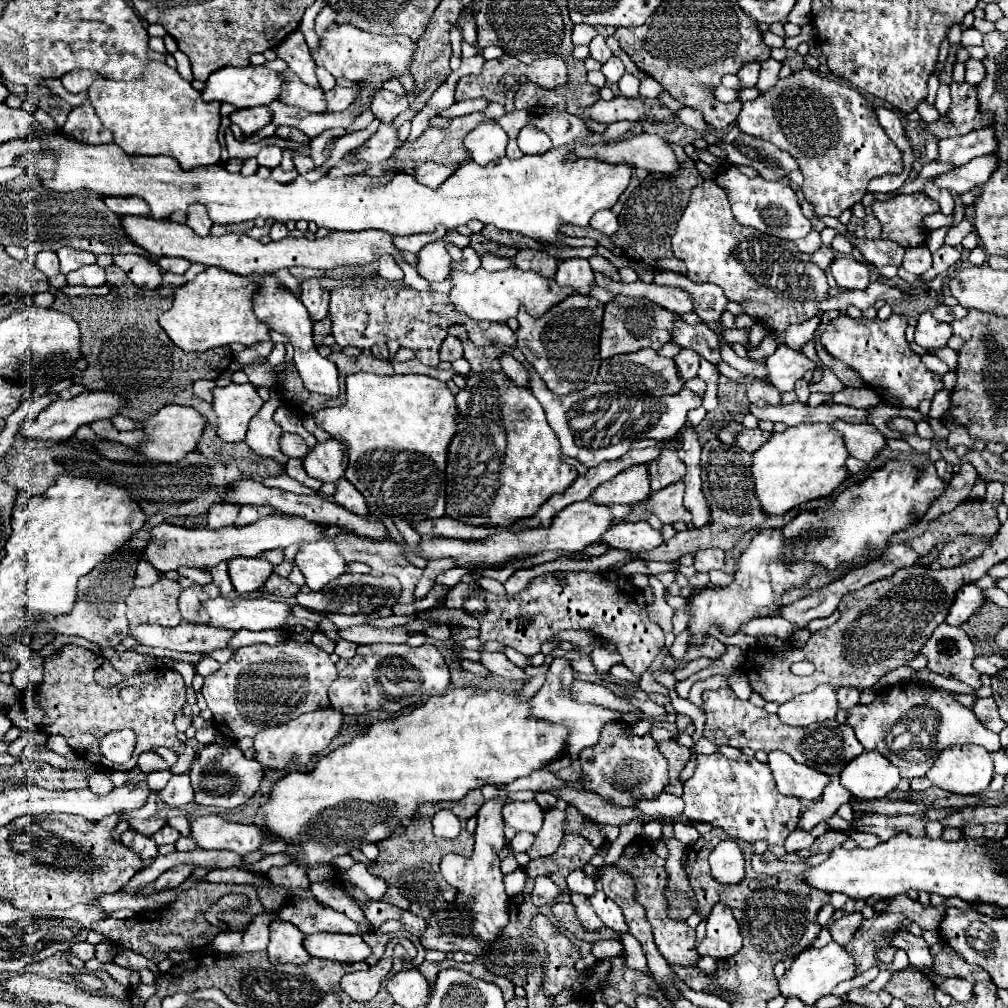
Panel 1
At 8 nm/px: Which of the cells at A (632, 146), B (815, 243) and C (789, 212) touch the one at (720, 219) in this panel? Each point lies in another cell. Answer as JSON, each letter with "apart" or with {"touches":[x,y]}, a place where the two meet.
{"A":"apart","B":{"touches":[801,251]},"C":{"touches":[747,225]}}

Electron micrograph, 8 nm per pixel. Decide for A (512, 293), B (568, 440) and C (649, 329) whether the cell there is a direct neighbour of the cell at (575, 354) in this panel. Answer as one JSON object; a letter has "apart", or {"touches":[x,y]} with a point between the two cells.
{"A":{"touches":[545,313]},"B":{"touches":[555,393]},"C":{"touches":[600,333]}}

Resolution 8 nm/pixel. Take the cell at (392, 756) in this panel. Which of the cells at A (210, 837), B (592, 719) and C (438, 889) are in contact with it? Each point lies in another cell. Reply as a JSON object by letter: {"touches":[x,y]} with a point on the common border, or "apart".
{"A":{"touches":[265,829]},"B":{"touches":[552,723]},"C":{"touches":[439,801]}}

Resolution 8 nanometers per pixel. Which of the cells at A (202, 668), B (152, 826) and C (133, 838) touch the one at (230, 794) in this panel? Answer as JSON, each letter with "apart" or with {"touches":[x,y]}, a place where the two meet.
{"A":"apart","B":"apart","C":"apart"}

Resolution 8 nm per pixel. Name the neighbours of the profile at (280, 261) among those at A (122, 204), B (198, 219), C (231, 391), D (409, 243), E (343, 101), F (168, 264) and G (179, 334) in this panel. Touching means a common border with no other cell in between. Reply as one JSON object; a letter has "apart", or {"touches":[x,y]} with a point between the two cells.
{"A":{"touches":[135,215]},"B":{"touches":[195,231]},"C":"apart","D":{"touches":[395,245]},"E":"apart","F":{"touches":[176,256]},"G":{"touches":[230,271]}}

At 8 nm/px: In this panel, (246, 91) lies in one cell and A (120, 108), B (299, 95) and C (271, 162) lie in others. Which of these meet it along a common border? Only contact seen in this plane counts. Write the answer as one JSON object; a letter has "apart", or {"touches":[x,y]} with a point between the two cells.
{"A":{"touches":[209,101]},"B":{"touches":[281,85]},"C":"apart"}

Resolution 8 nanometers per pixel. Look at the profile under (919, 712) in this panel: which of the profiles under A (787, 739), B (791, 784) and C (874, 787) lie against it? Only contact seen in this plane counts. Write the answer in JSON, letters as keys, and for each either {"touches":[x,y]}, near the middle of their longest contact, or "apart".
{"A":{"touches":[855,735]},"B":"apart","C":{"touches":[886,759]}}

